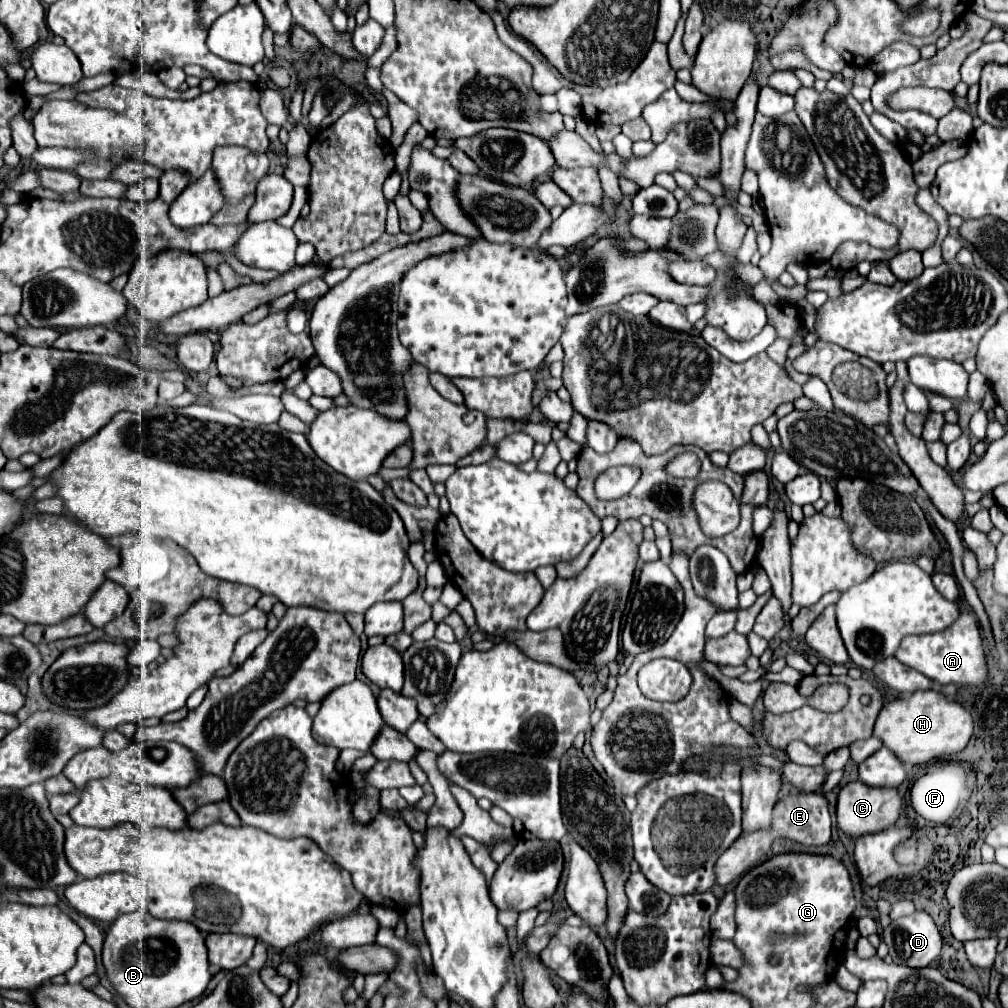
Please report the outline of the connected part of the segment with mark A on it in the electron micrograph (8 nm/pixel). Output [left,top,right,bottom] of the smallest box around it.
[894,611,988,687]

